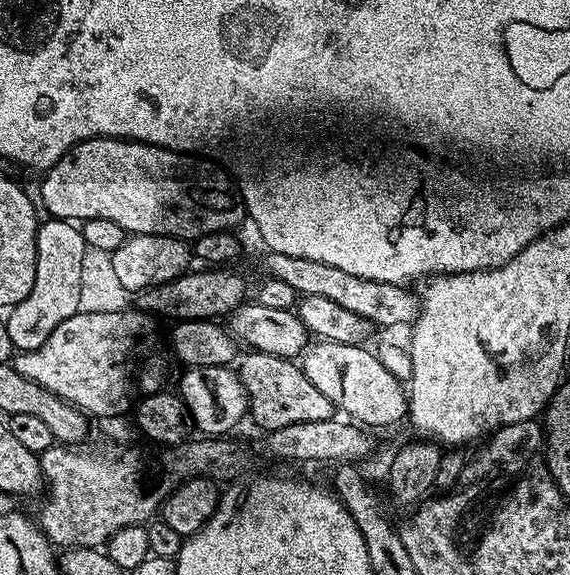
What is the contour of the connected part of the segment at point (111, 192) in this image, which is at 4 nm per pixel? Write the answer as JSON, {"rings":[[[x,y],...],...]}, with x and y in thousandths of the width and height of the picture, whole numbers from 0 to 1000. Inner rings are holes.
{"rings":[[[156,240],[137,247],[105,278],[89,285],[88,294],[72,304],[74,325],[63,330],[65,343],[74,344],[77,360],[82,362],[86,377],[121,383],[149,383],[153,379],[181,379],[196,383],[196,390],[211,390],[211,397],[228,407],[293,407],[304,414],[339,417],[358,410],[365,403],[386,403],[388,400],[409,402],[411,391],[428,379],[425,341],[418,336],[412,318],[402,308],[395,310],[368,282],[360,282],[360,273],[342,271],[333,264],[318,261],[291,261],[284,254],[268,254],[258,247],[233,247],[230,240]]]}

